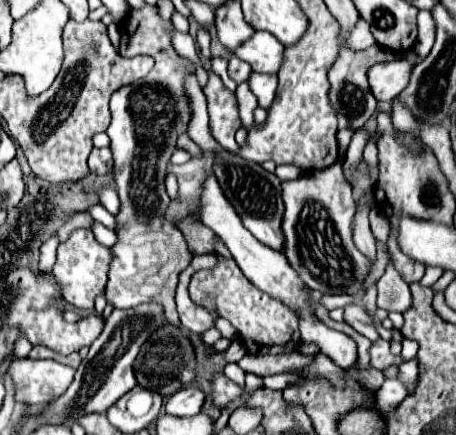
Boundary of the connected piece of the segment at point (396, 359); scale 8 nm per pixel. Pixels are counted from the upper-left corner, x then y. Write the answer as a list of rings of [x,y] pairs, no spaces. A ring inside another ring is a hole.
[[[377,340],[373,346],[371,346],[371,364],[377,368],[377,370],[385,370],[389,366],[401,366],[403,364],[403,356],[395,356],[391,350],[389,350],[389,342],[385,340]]]

